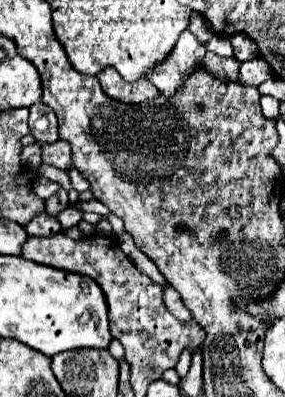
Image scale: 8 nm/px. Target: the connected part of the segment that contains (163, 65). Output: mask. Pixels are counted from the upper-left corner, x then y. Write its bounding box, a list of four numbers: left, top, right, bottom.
[147,31,205,95]

